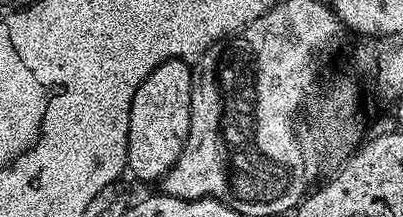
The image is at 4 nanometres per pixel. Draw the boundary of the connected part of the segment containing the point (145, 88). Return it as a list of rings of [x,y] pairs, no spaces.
[[[167,58],[158,68],[150,72],[146,80],[134,92],[134,100],[130,104],[130,128],[128,129],[128,165],[136,178],[144,182],[159,183],[165,174],[174,168],[182,148],[186,144],[186,136],[190,132],[190,112],[192,111],[192,72],[193,67],[182,58]]]

